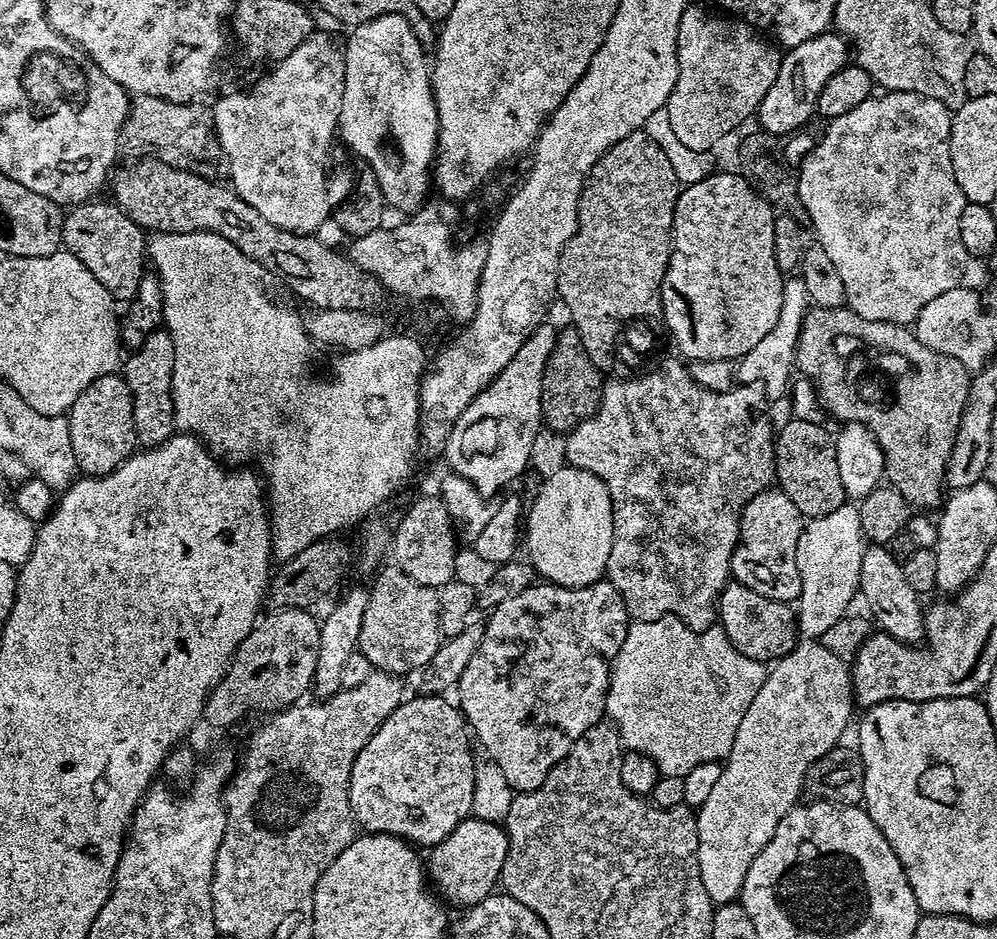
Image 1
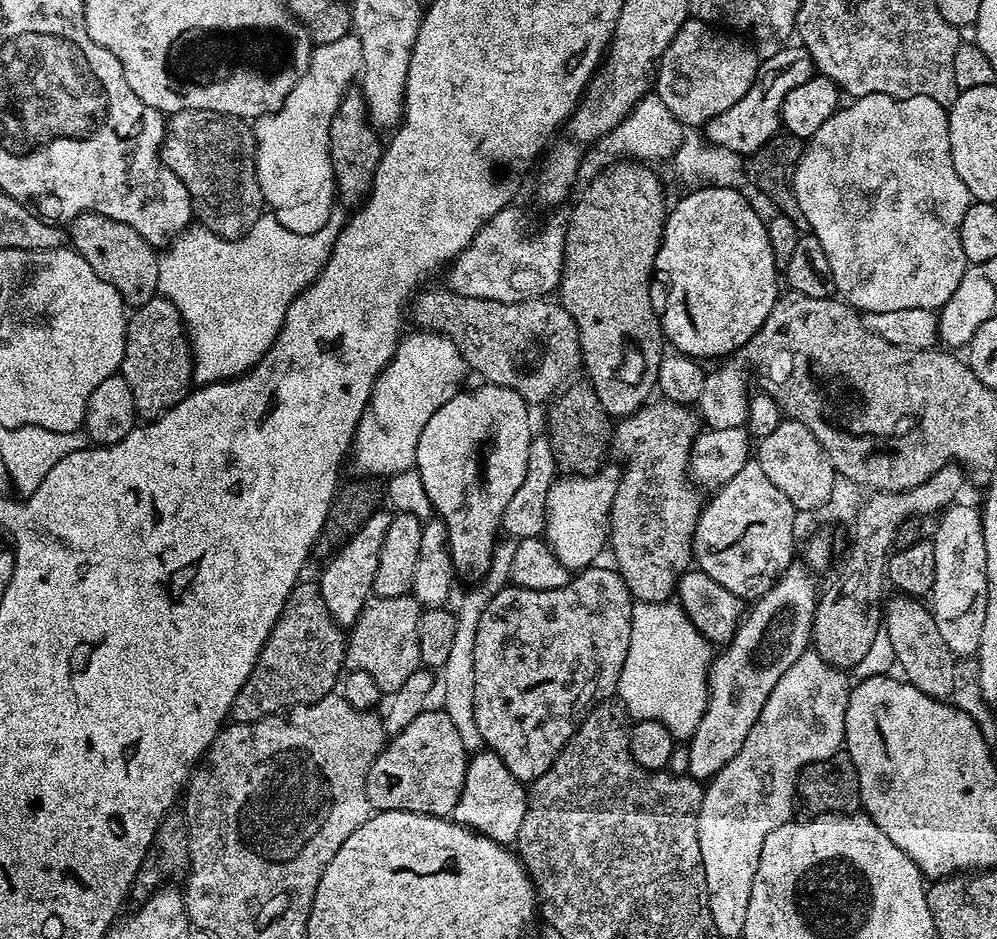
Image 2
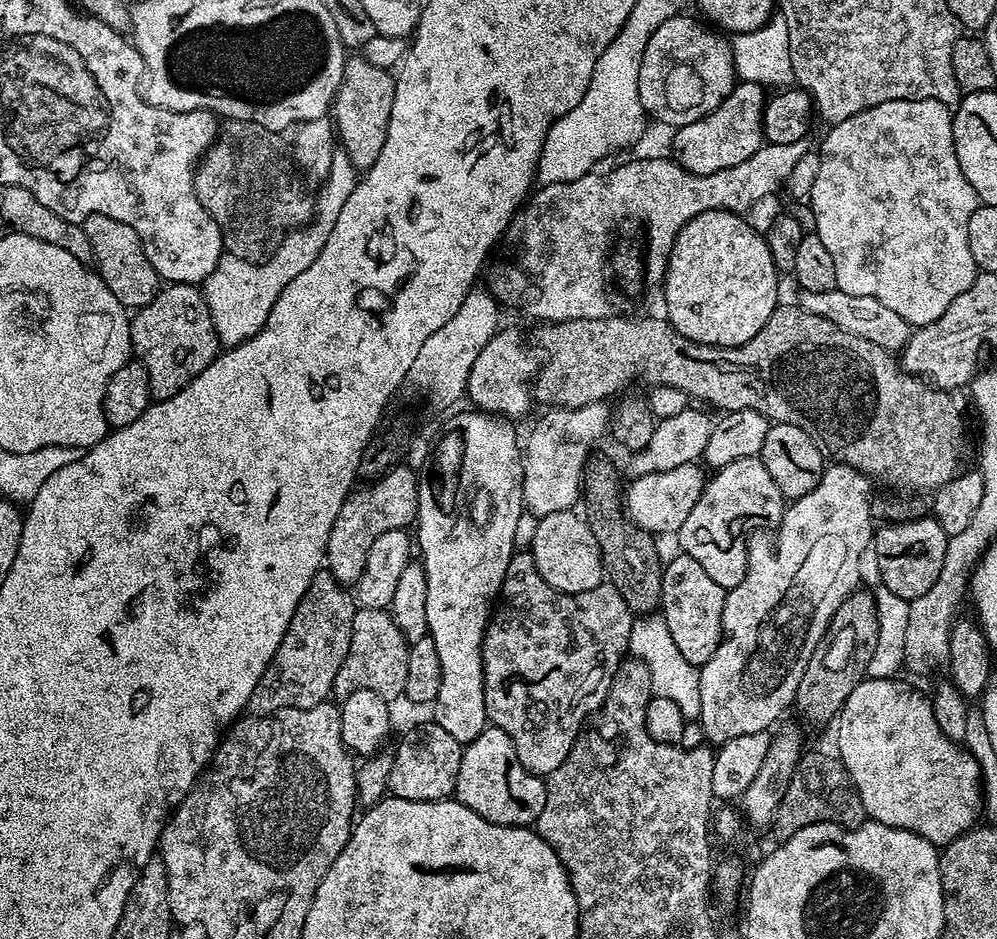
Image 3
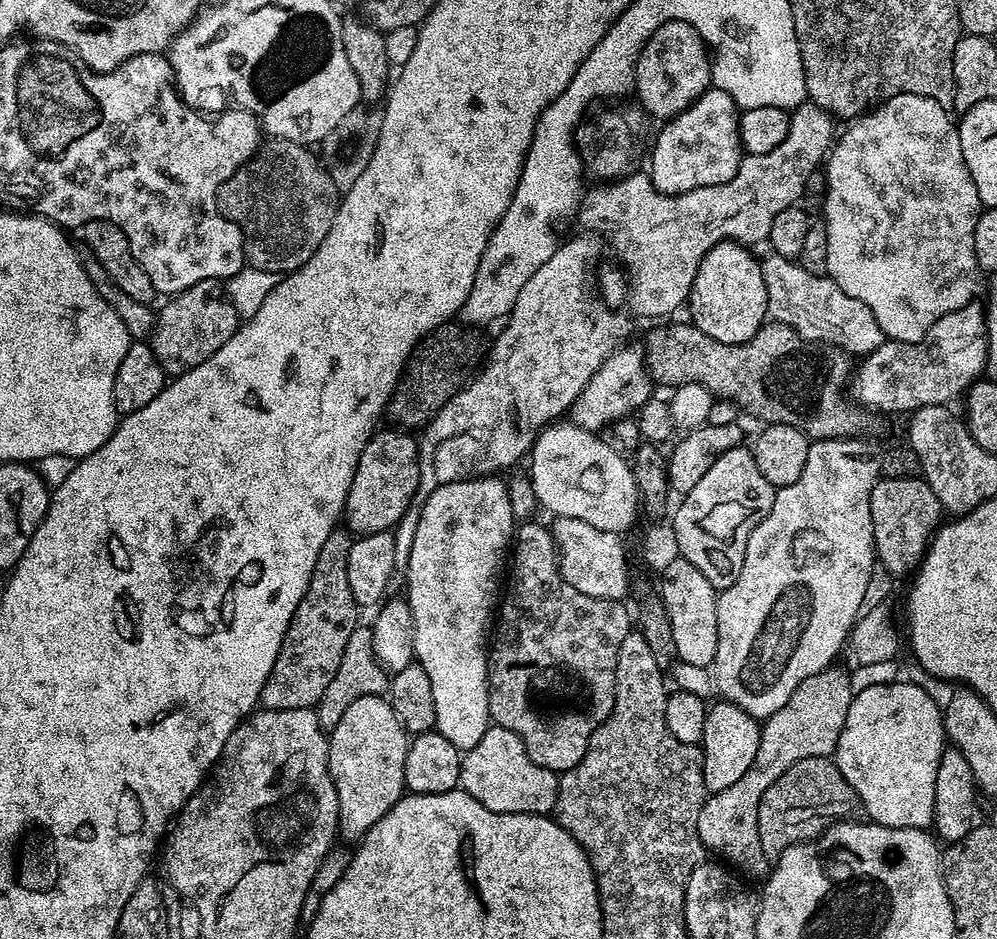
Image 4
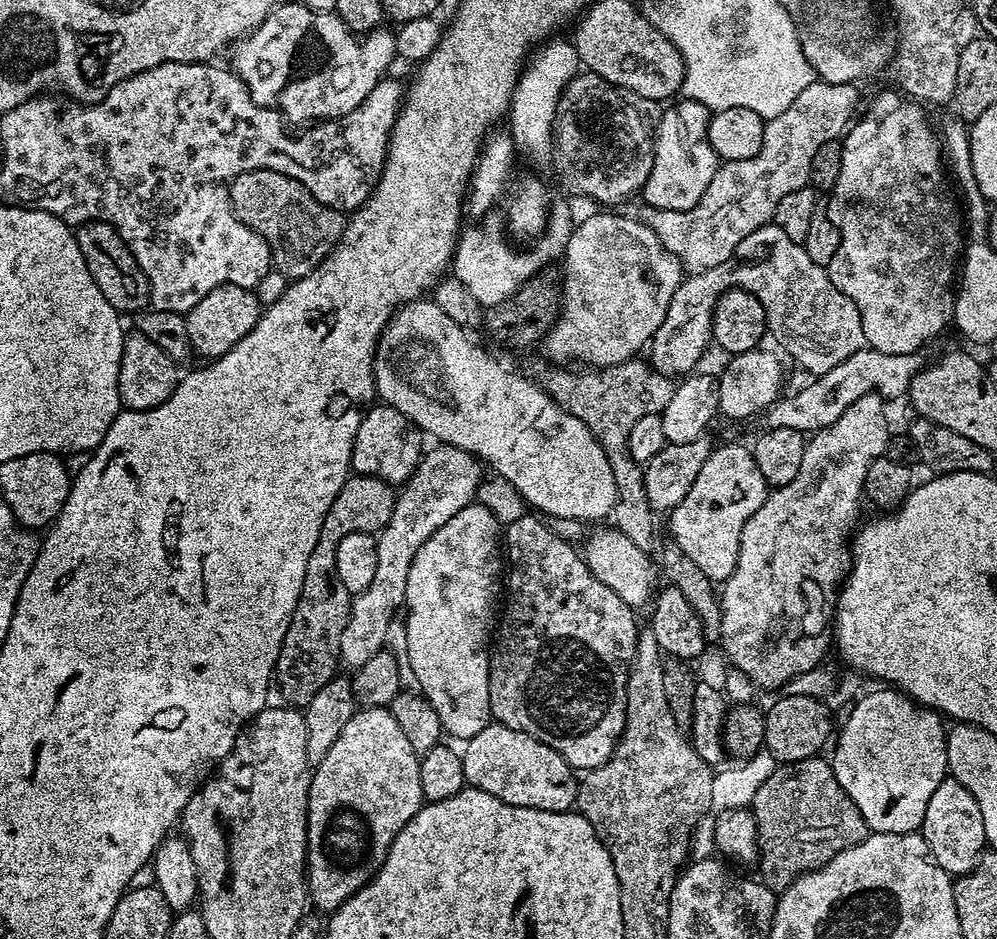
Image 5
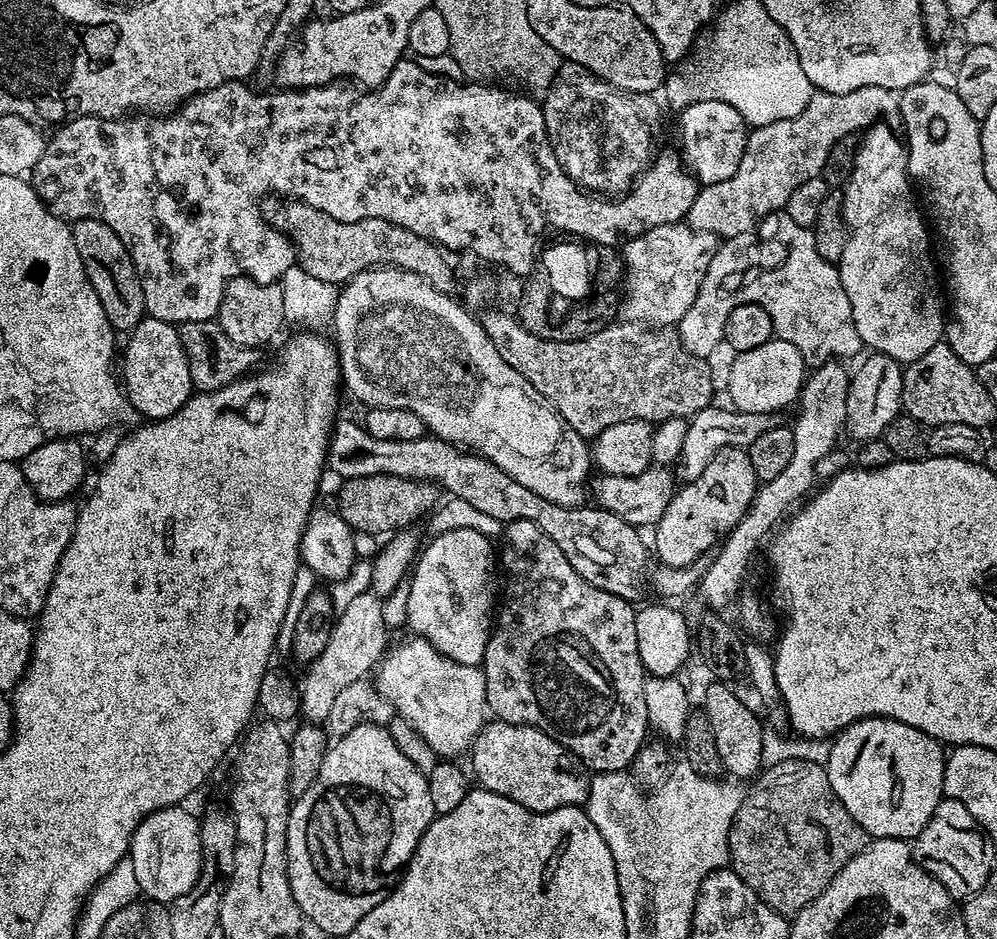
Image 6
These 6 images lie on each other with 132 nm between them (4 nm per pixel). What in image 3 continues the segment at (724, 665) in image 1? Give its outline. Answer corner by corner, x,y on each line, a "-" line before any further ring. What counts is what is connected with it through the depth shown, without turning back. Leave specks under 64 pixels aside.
640,614
632,621
628,652
637,660
641,660
650,670
652,691
662,698
670,698
682,710
685,721
692,722
700,715
700,674
697,665
686,662
678,651
674,638
670,638
670,630
666,630
664,617
659,614

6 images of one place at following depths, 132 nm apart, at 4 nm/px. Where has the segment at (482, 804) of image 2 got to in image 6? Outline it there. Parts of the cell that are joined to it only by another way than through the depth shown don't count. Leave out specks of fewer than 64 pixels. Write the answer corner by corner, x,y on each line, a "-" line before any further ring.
489,719
470,749
471,775
481,788
518,802
531,812
580,806
588,798
590,769
550,734
525,724

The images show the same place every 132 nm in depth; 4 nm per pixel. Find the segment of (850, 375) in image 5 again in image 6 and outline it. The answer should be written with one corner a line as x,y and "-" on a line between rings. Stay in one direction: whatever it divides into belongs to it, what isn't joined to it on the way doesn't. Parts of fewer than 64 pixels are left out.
731,406
716,407
703,408
701,412
694,413
687,421
686,438
678,461
678,476
681,481
696,480
698,474
702,474
706,466
710,466
710,458
714,458
714,454
718,454
722,449
747,450
761,434
766,434
766,430
774,430
782,424
781,417
775,412
738,412

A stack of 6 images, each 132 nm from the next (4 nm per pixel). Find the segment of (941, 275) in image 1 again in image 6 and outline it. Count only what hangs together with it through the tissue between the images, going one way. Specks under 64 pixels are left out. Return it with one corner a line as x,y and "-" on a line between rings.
883,122
877,123
875,126
867,129
867,131
863,133
863,136
856,150
852,177
848,179
848,183
845,184
842,189
842,211
844,214
844,221
848,227
846,250
842,250
842,258
838,261
840,277
842,278
842,290
846,290
846,298
850,298
850,306
854,314
854,326
860,335
861,345
863,345
865,349
871,350
873,353
881,352
890,358
894,358
902,366
907,366
914,363
918,358
922,358
922,354
926,354
926,350
930,350
930,346
939,344
945,339
946,308
945,305
943,308
943,306
936,301
936,268
932,265
932,244
928,241
928,232
930,236
930,228
926,223
926,216
922,211
921,205
918,203
918,200
918,205
916,205
916,200
912,197
914,185
908,174
908,150
905,141

